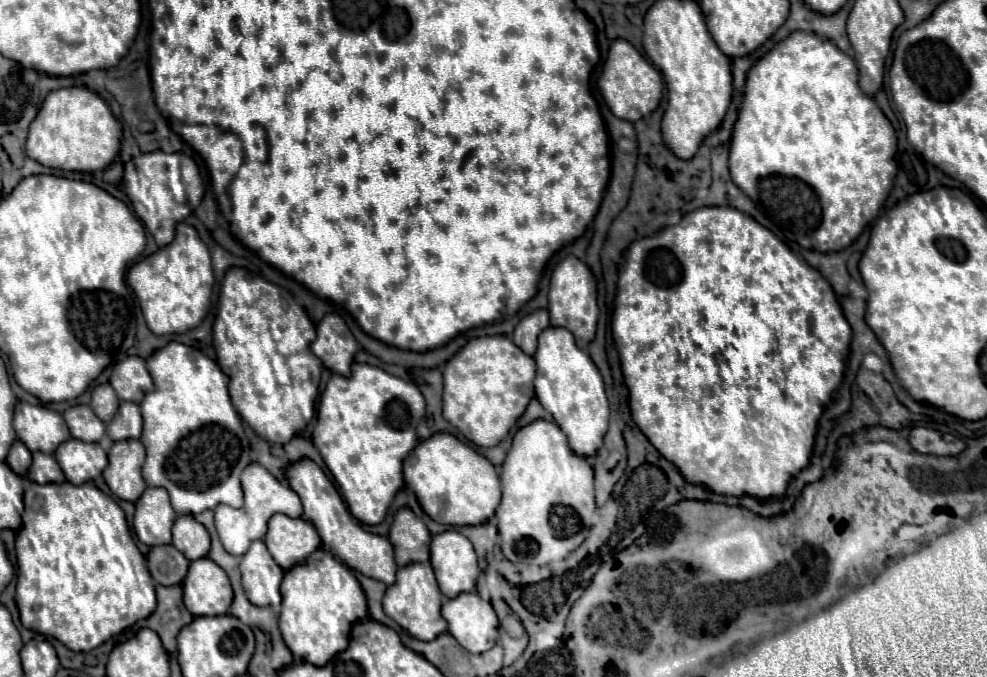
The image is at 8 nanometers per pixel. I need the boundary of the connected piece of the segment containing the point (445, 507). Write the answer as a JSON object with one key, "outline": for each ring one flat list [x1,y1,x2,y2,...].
{"outline":[[433,433,421,441,405,459,403,475,423,511,443,525,481,525,495,515,501,501,501,481,493,463,449,433]]}

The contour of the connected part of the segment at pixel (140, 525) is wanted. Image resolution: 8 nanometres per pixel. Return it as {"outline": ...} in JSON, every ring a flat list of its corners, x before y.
{"outline":[[147,487,135,501,133,529,141,543,165,545,171,543,171,527,177,513,169,503,169,495,163,487]]}

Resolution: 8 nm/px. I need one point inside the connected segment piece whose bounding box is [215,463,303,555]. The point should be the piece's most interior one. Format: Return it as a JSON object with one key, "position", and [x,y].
{"position":[236,528]}

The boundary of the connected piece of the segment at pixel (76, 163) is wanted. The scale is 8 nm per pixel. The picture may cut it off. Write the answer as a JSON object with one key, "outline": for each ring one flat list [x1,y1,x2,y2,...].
{"outline":[[65,87,51,91,29,127,25,151,45,167,63,171,105,169,119,151,121,125,107,103,87,87]]}

